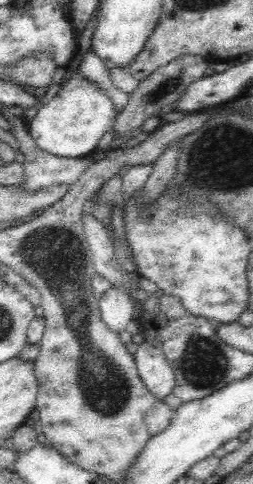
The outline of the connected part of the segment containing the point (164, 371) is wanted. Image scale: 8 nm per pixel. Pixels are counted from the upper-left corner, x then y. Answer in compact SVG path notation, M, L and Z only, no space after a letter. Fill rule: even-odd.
M144 341L137 348L134 360L143 385L153 394L156 401L162 401L173 393L176 385L174 371L159 348Z

